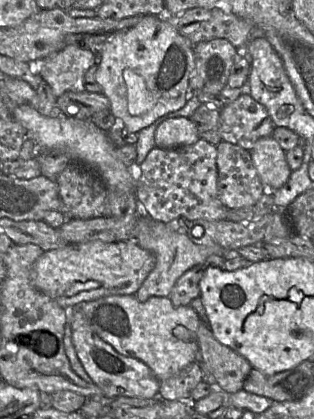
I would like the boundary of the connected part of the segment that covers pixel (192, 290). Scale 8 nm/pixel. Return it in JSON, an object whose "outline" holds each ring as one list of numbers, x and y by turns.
{"outline":[[211,255,204,262,187,270,176,282,169,298,176,306,190,305,193,299,200,297,199,283,210,268,223,268,226,259]]}

